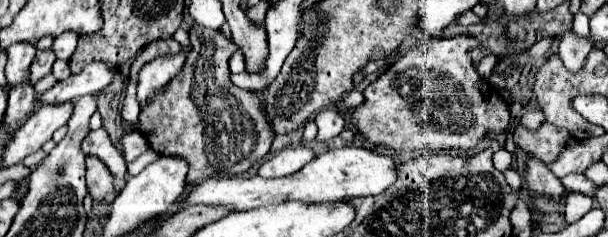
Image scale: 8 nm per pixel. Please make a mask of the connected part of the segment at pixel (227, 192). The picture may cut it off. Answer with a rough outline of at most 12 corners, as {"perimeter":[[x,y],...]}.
{"perimeter":[[328,150],[284,178],[212,178],[186,204],[252,210],[376,196],[398,158]]}

